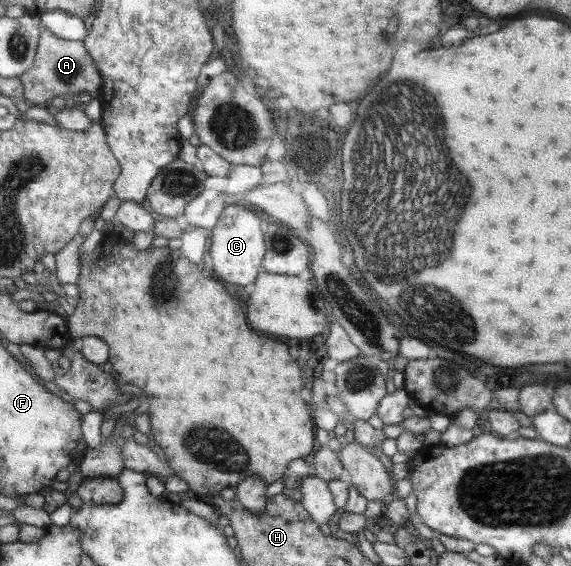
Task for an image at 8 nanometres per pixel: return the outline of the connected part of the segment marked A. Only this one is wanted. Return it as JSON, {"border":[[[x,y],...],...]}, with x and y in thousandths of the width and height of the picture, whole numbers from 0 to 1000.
{"border":[[[75,48],[61,117],[37,136],[46,159],[44,175],[65,187],[89,180],[93,173],[124,166],[158,166],[173,175],[182,157],[182,138],[175,117],[156,94],[149,72],[121,72],[100,65],[93,55]]]}

